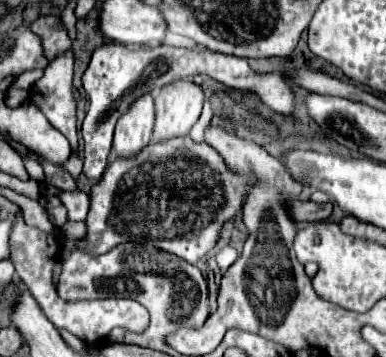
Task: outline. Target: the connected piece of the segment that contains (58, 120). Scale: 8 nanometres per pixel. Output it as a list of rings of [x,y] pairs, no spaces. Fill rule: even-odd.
[[[67,51],[61,57],[57,57],[55,61],[51,61],[45,69],[45,75],[33,85],[31,91],[33,103],[41,109],[41,113],[49,119],[49,123],[57,129],[61,129],[61,133],[69,139],[71,147],[73,147],[73,155],[69,157],[67,163],[59,165],[63,171],[69,171],[71,177],[77,181],[81,171],[83,171],[83,161],[79,157],[79,147],[77,147],[77,103],[73,97],[73,53]]]

